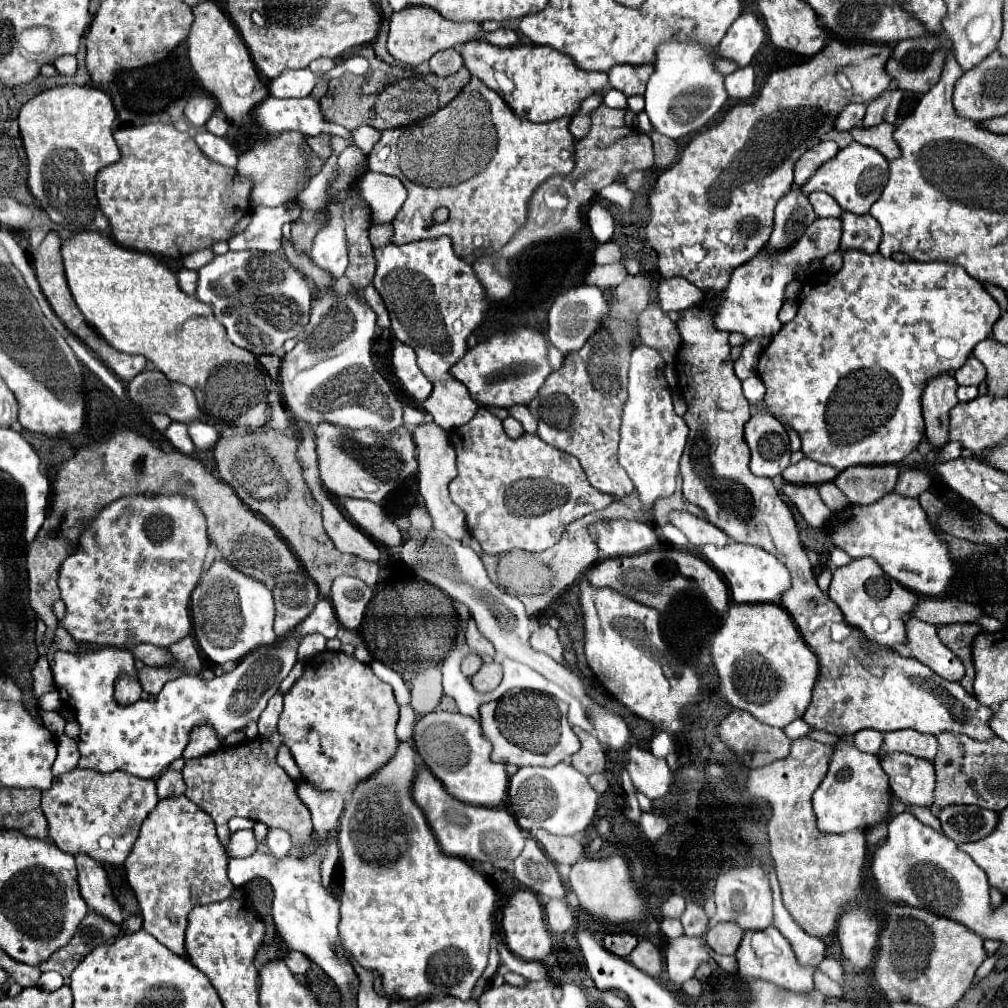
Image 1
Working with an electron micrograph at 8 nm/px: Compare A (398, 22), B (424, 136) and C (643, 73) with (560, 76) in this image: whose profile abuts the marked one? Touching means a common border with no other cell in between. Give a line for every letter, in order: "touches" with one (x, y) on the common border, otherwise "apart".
A: touches (490, 42)
B: touches (510, 106)
C: touches (608, 79)

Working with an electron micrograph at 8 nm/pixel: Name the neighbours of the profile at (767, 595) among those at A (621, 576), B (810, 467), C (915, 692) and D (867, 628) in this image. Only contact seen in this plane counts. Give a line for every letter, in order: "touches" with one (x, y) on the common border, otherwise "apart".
A: touches (703, 559)
B: apart
C: touches (775, 558)
D: apart

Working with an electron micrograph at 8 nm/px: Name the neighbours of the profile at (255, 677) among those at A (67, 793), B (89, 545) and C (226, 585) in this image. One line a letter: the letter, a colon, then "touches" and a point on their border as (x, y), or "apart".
A: touches (114, 771)
B: touches (107, 645)
C: touches (254, 650)

